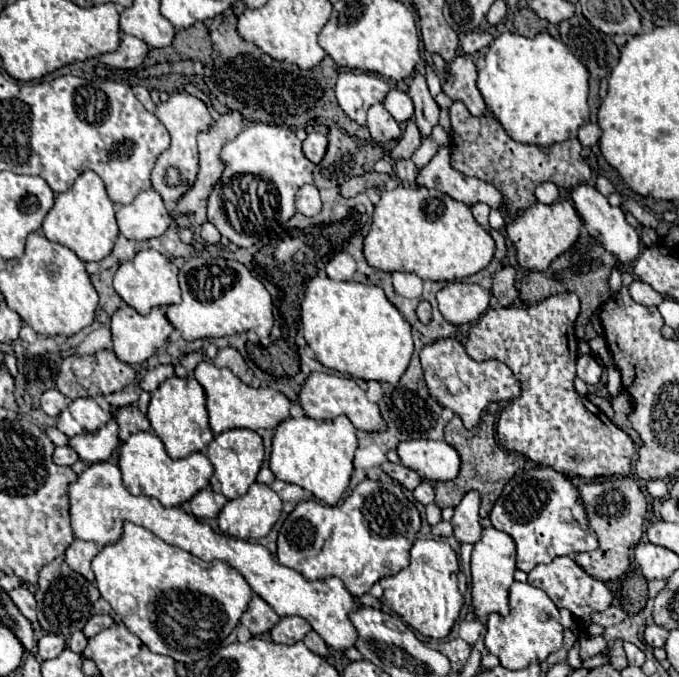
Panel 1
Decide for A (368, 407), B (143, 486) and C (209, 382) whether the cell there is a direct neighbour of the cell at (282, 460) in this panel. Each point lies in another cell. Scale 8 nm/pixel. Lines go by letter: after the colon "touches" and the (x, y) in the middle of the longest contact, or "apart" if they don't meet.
A: touches (332, 418)
B: apart
C: touches (282, 421)

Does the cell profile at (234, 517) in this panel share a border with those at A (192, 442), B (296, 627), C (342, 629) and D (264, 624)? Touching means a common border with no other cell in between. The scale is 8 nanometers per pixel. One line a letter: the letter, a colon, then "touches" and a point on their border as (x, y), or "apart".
A: apart
B: apart
C: touches (238, 537)
D: apart

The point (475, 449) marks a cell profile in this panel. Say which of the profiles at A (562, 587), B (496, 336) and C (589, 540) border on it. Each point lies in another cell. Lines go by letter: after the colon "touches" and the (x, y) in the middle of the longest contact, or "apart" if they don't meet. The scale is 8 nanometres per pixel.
A: apart
B: touches (501, 445)
C: touches (502, 489)

